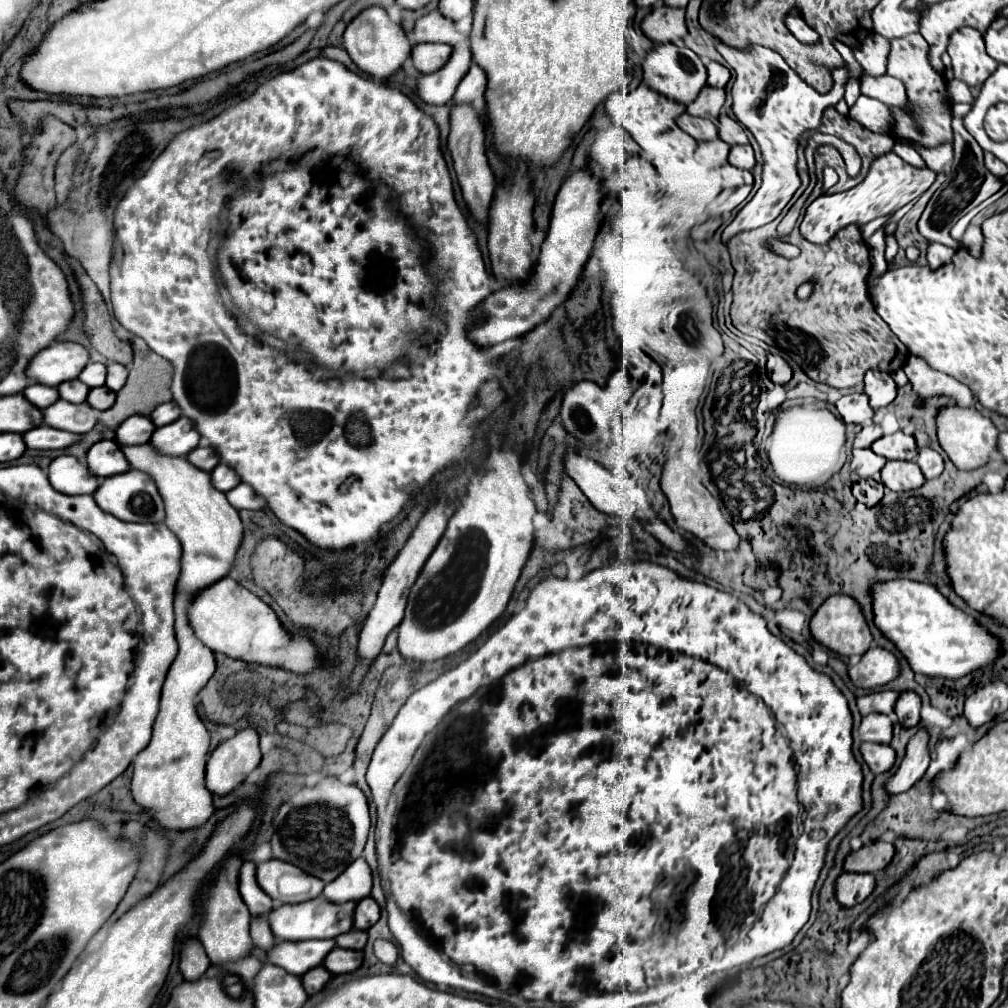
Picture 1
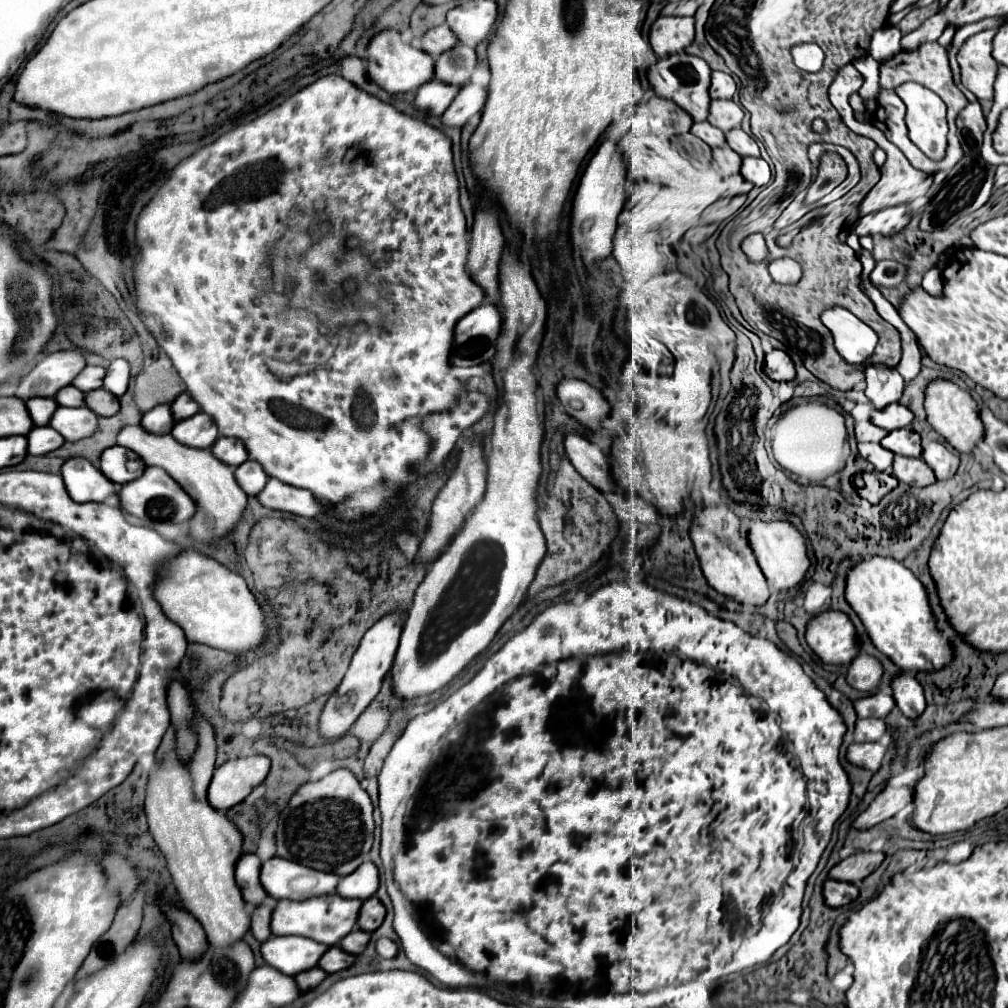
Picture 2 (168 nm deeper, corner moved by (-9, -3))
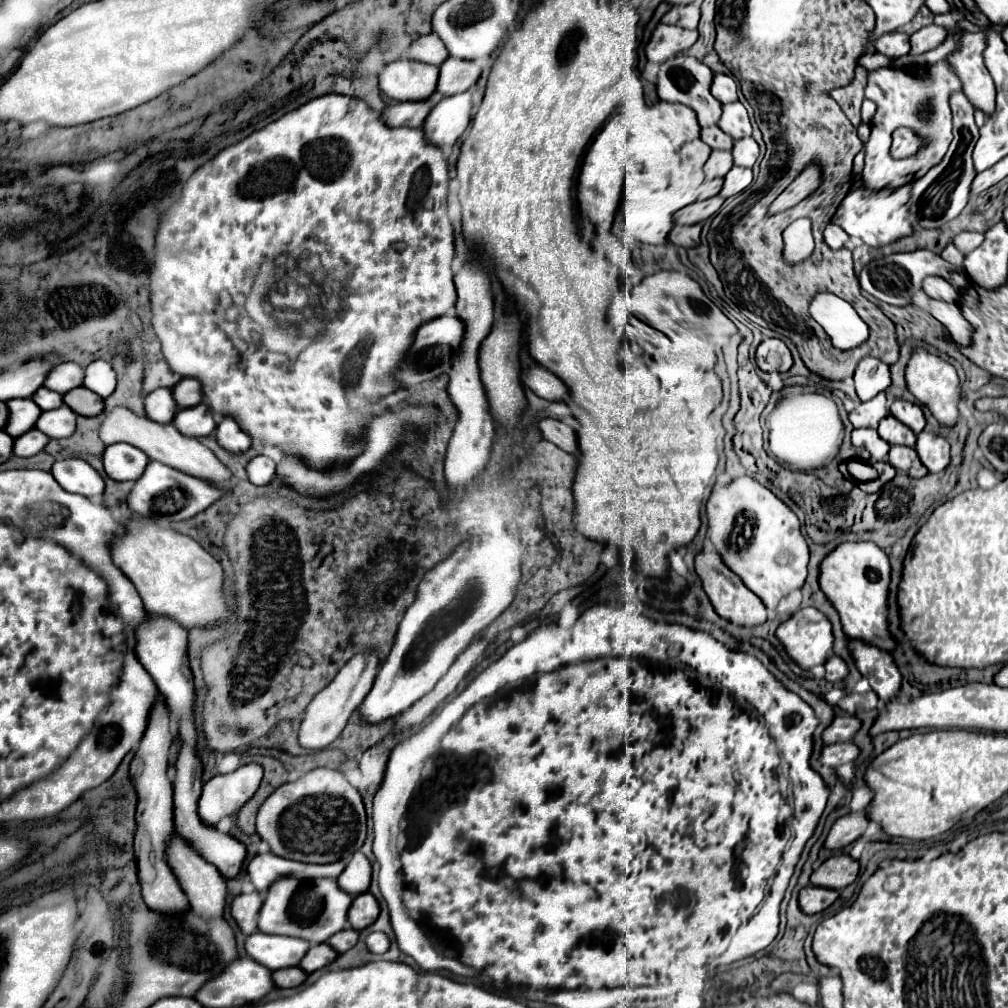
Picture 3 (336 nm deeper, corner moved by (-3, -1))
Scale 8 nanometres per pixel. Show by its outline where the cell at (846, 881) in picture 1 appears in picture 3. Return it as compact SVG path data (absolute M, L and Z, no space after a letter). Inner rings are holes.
M804 887L798 895L798 905L806 915L814 915L830 907L838 899L838 891L824 889L824 887Z

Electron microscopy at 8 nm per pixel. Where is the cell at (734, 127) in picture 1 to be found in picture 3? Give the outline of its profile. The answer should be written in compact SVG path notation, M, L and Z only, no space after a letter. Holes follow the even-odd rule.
M744 137L734 141L732 159L736 167L752 167L758 159L758 143L752 137Z

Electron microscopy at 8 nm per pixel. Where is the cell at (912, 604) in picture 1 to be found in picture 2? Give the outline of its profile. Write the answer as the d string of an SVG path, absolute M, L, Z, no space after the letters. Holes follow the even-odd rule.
M870 557L852 567L846 579L846 601L862 619L874 645L888 655L902 671L940 671L952 663L954 647L940 631L930 609L926 587L900 561L888 557Z

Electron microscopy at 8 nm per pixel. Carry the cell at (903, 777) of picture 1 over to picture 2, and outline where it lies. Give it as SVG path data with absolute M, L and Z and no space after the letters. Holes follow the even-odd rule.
M886 785L876 795L872 805L852 823L852 827L866 829L866 827L872 827L880 821L886 821L886 819L894 817L902 807L906 807L912 801L914 801L914 785L906 785L906 787L898 787L898 789Z

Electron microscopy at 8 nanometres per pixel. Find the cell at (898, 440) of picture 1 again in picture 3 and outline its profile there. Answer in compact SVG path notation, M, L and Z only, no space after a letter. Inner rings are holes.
M892 415L884 417L884 421L880 421L878 433L890 445L908 445L908 447L916 445L916 433L912 433L912 429L908 429L900 421L896 421L896 417L892 417Z

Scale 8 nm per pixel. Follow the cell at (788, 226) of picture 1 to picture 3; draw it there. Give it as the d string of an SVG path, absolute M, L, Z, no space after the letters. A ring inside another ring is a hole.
M808 165L796 179L794 183L770 205L770 213L780 213L788 207L794 207L796 203L800 203L804 197L810 195L812 189L816 189L820 185L820 169L816 165Z

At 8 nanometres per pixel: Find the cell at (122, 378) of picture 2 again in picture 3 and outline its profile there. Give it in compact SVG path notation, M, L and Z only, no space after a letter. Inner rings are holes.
M94 361L84 369L82 385L106 399L116 389L116 373L108 361Z

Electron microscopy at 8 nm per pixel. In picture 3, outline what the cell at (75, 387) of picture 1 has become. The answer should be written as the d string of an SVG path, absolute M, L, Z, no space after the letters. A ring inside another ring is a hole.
M40 387L34 395L32 395L32 401L42 409L42 411L50 411L50 409L56 409L60 407L64 401L62 401L62 395L60 393L54 393L46 387Z

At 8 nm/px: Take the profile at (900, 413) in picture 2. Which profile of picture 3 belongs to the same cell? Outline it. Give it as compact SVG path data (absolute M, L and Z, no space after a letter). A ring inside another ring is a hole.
M894 401L892 407L890 407L890 413L898 421L902 421L904 425L908 425L914 433L920 433L926 427L924 411L916 403L910 403L910 401Z

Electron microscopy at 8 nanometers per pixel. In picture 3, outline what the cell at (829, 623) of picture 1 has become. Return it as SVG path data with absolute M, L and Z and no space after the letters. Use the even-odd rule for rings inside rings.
M802 607L780 623L776 637L788 657L804 671L824 665L834 643L830 621L814 607Z

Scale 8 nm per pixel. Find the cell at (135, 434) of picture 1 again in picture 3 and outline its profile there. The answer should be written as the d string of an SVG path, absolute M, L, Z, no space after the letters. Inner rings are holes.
M164 387L164 389L156 389L154 393L146 395L146 415L152 421L160 421L160 423L170 423L178 411L178 405L172 397L172 389Z

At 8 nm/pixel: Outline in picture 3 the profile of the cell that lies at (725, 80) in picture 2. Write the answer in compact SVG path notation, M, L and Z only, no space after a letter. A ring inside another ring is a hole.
M716 73L714 75L714 83L712 83L712 95L720 101L720 103L732 103L738 101L738 91L740 91L740 83L724 73Z

